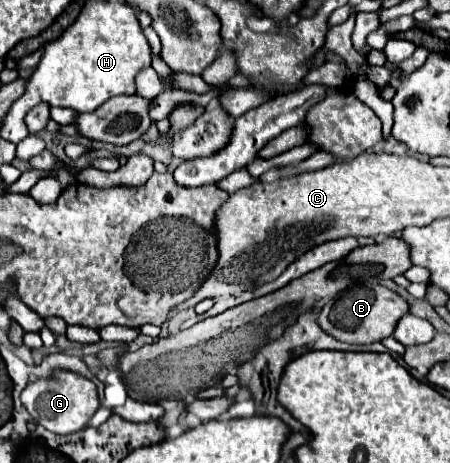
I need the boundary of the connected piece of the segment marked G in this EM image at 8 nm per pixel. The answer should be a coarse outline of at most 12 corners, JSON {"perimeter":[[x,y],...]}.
{"perimeter":[[72,371],[28,383],[20,399],[58,435],[84,429],[96,385]]}

